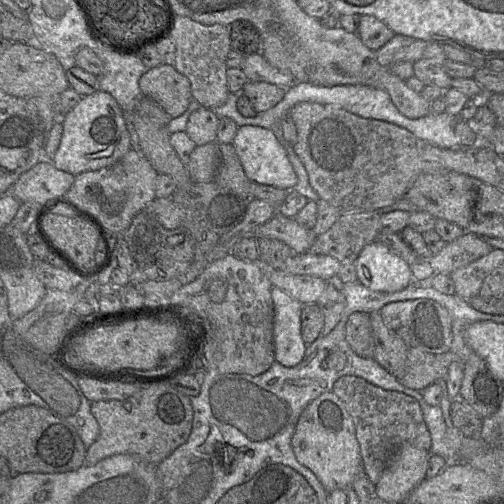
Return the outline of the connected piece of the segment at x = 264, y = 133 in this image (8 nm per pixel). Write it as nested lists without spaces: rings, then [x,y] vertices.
[[[252,125],[238,127],[232,144],[251,182],[293,190],[297,183],[297,175],[288,159],[284,145],[271,129]]]

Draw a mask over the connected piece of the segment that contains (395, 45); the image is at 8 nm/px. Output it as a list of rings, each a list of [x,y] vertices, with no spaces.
[[[395,34],[386,44],[375,51],[375,54],[378,62],[385,67],[391,67],[400,61],[416,62],[423,58],[428,43],[422,39]]]

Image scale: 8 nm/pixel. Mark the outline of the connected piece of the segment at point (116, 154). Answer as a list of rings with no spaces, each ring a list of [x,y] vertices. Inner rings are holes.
[[[100,89],[82,96],[81,100],[66,113],[62,126],[60,144],[51,162],[59,170],[74,176],[110,166],[132,148],[123,110],[110,93]]]

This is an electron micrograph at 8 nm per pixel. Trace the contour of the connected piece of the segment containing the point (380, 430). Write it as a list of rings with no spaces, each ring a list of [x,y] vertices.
[[[352,375],[338,378],[332,391],[345,404],[354,421],[363,472],[373,484],[376,485],[392,455],[401,445],[412,445],[430,452],[431,436],[420,405],[414,398],[397,391],[384,390]]]

